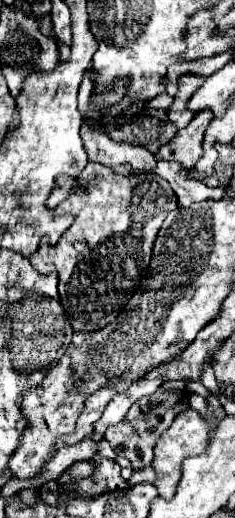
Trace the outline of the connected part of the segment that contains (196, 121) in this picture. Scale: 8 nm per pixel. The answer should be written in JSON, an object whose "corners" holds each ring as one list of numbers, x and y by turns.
{"corners":[[202,111,196,113,196,117,190,121,188,127,180,129,178,135,162,145,156,153,156,159,166,159,166,161,178,161,186,169,192,169,196,159,202,155,202,139,208,123,212,121,212,111]]}

